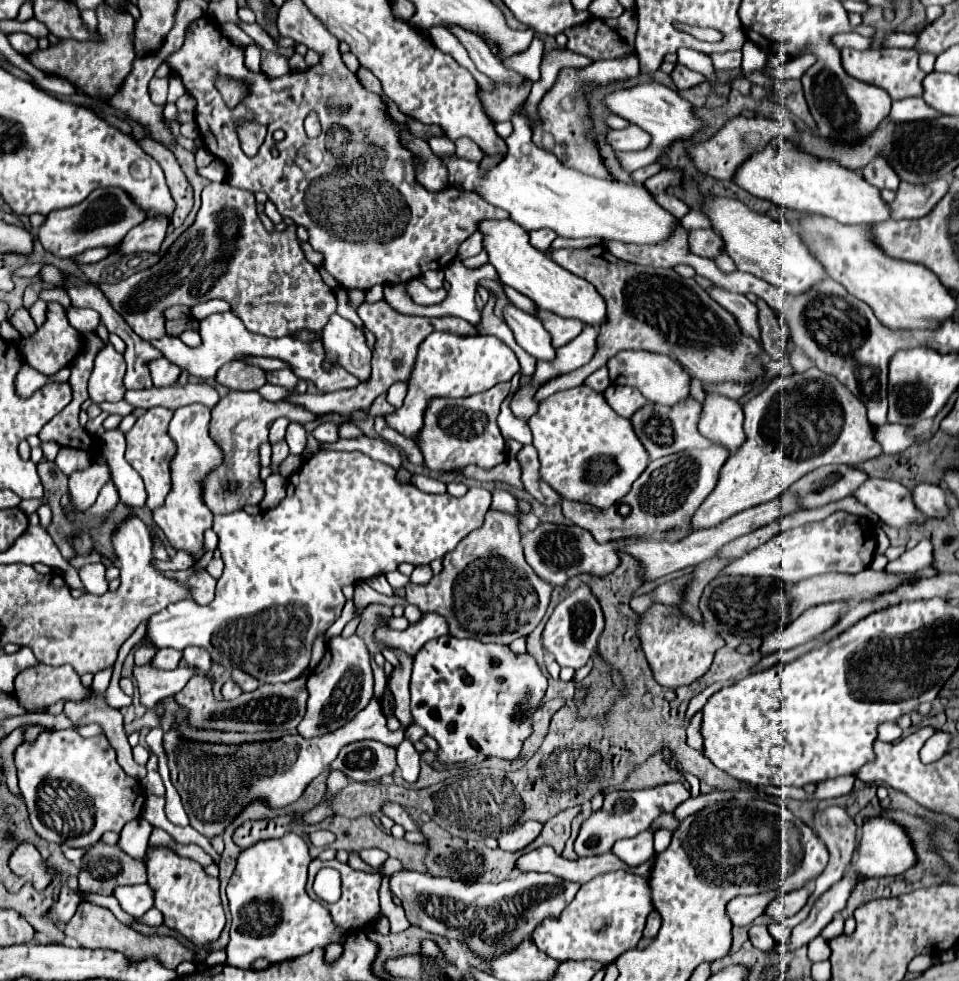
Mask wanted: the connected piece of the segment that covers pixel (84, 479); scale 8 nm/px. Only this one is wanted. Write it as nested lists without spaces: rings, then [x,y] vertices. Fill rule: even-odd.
[[[91,464],[87,470],[81,472],[73,472],[69,476],[69,492],[75,504],[77,512],[85,512],[89,510],[101,490],[101,486],[109,480],[109,468],[107,464]]]

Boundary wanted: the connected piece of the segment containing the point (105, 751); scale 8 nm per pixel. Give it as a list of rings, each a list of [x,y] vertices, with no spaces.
[[[73,728],[43,730],[33,742],[23,742],[15,750],[15,766],[35,832],[73,848],[95,844],[103,832],[119,834],[127,822],[141,816],[147,798],[139,782],[119,766],[105,736],[83,738]]]

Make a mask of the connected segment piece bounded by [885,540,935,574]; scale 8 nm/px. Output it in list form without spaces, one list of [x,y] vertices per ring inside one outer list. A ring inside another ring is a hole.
[[[921,540],[913,550],[907,550],[897,560],[889,562],[885,570],[891,574],[901,574],[901,572],[913,574],[925,568],[933,568],[933,562],[935,562],[935,556],[933,556],[931,540]]]

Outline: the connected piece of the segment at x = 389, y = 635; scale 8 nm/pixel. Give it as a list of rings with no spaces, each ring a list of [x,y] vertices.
[[[423,612],[421,618],[409,624],[405,630],[393,630],[389,626],[379,626],[373,636],[377,644],[415,656],[415,652],[419,652],[425,642],[437,636],[443,636],[443,634],[447,634],[445,618],[439,616],[437,612]]]

